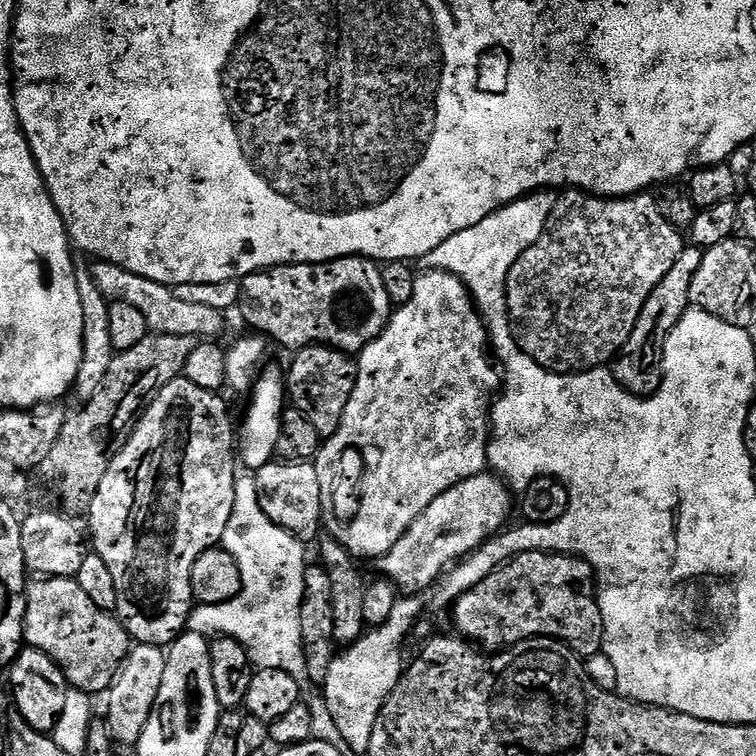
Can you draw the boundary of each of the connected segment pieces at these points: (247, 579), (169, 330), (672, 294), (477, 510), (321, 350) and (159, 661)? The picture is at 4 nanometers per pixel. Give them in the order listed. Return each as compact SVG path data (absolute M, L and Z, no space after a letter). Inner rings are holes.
M237 475L234 510L226 522L222 547L238 562L240 591L231 596L230 599L217 604L197 603L193 607L190 617L190 628L194 632L203 632L209 638L215 637L217 634L233 636L246 650L246 654L252 659L256 668L286 670L294 678L294 682L298 682L302 702L310 710L310 726L313 737L322 742L330 742L340 746L344 744L342 734L339 732L338 726L334 724L334 718L331 717L330 710L327 709L327 703L318 691L317 685L313 684L306 666L306 654L302 642L302 594L304 593L304 569L306 567L304 544L305 541L301 537L294 535L293 532L287 532L285 528L270 522L270 518L266 518L266 514L258 502L255 475Z
M100 262L95 266L97 268L93 267L91 274L98 282L98 290L102 290L102 294L108 297L109 301L126 300L132 306L138 306L138 310L142 310L148 327L153 333L166 335L180 333L194 335L197 338L212 338L215 337L212 335L219 330L221 313L217 309L179 300L169 285L159 284L150 278L139 276L117 264Z
M686 246L682 254L678 254L678 262L674 262L674 266L666 270L666 278L654 286L650 298L646 298L646 306L642 306L642 314L638 314L638 322L630 338L620 347L620 354L614 361L614 375L635 396L651 396L660 387L664 344L690 307L690 282L694 274L698 274L698 266L703 257L704 252L696 246Z
M492 470L479 472L450 486L450 490L438 494L434 498L434 502L430 502L430 506L426 506L426 510L422 510L422 514L418 514L418 518L414 518L414 522L406 530L406 534L402 534L402 538L398 538L398 542L394 542L394 546L389 552L383 553L379 557L380 568L384 571L381 573L391 580L397 589L408 594L416 594L428 588L437 577L444 574L450 565L467 556L485 540L492 539L509 523L508 515L512 512L512 495L514 495L513 489Z
M309 344L293 356L296 357L288 372L286 368L286 396L291 407L302 410L302 414L314 422L320 433L335 432L356 385L357 361L349 353L342 352L339 348L330 348L327 344Z
M133 643L128 649L128 657L120 663L120 667L112 675L108 683L108 716L106 723L113 741L120 740L128 746L134 746L140 741L142 730L152 713L154 702L158 698L158 686L164 669L166 652L158 644Z

